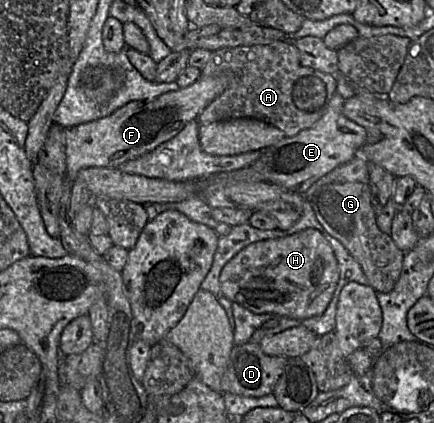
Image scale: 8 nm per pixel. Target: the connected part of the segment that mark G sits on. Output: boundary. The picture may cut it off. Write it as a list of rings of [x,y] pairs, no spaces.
[[[363,182],[331,183],[306,201],[312,205],[325,232],[340,241],[361,265],[368,285],[378,293],[392,290],[400,277],[407,252],[378,227],[370,185]]]

